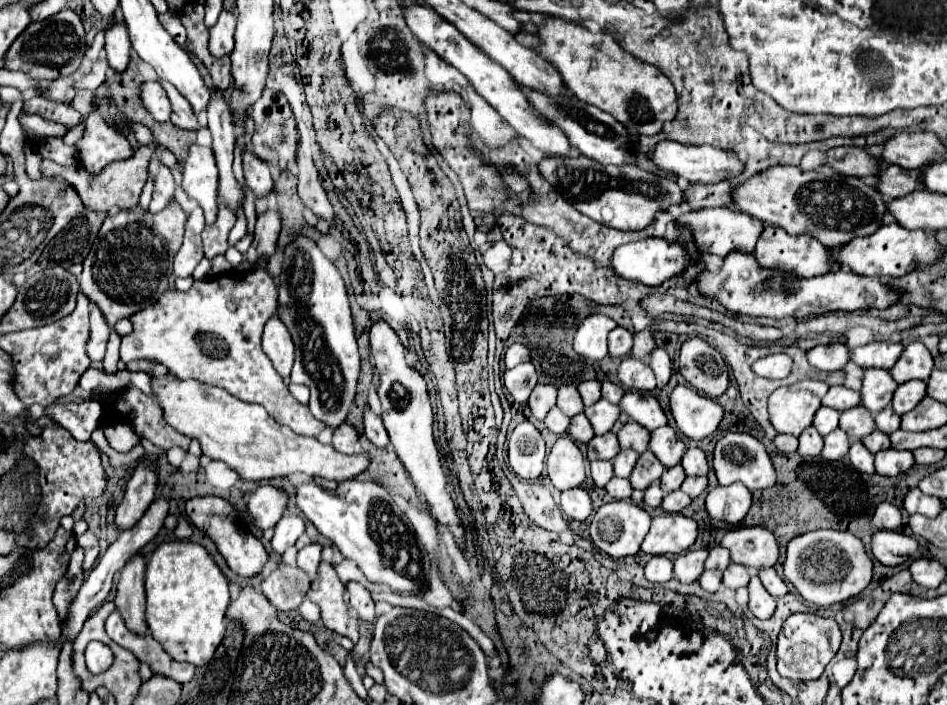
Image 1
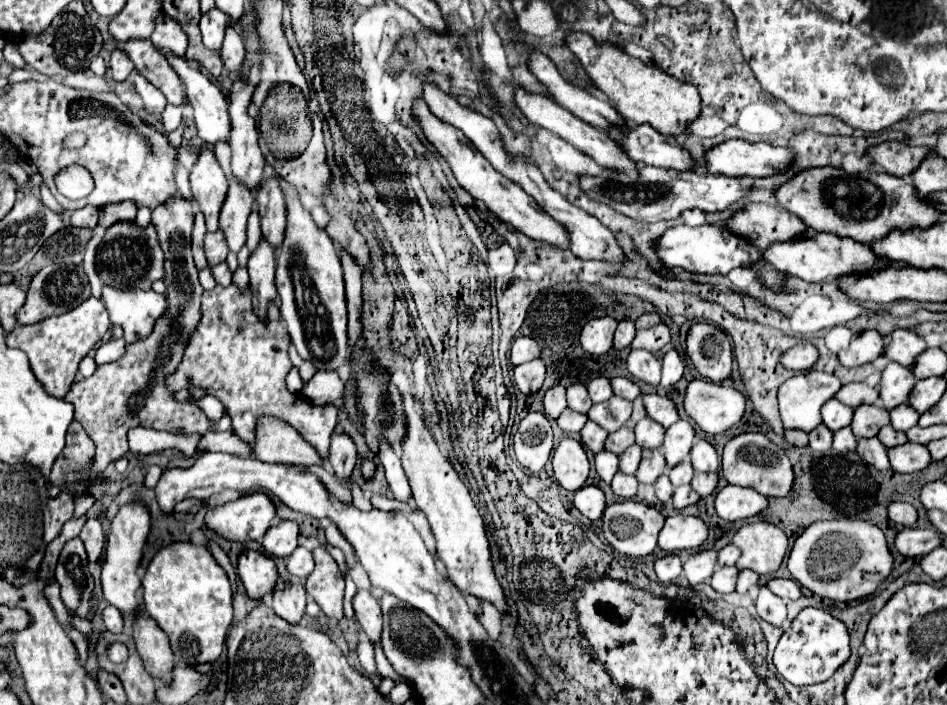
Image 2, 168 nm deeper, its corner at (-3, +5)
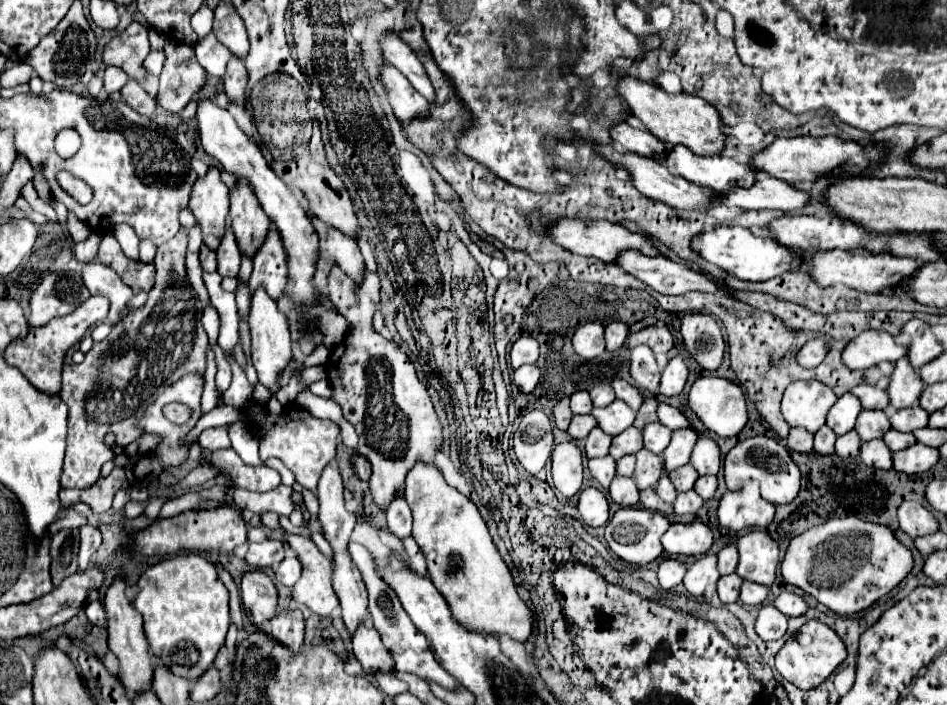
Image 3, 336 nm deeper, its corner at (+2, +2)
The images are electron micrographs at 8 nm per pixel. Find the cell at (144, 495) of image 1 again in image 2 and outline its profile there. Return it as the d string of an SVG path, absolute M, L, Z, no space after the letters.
M134 500L130 504L120 506L118 514L112 520L110 534L108 534L108 556L102 566L102 592L104 598L116 606L126 622L134 620L134 612L138 608L136 600L136 590L140 588L140 580L136 576L136 568L142 558L142 548L146 542L146 536L150 532L150 510L148 504L142 500Z

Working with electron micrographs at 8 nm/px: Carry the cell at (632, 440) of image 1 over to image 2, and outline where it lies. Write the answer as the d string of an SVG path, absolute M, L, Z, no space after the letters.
M642 418L636 426L634 426L634 434L636 434L636 444L642 448L658 448L664 440L664 428L650 420L650 418Z

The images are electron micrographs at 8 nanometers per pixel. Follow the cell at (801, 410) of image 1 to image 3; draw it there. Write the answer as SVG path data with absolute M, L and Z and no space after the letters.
M797 381L785 389L781 413L791 427L805 427L815 433L825 425L829 409L835 405L837 395L819 381Z

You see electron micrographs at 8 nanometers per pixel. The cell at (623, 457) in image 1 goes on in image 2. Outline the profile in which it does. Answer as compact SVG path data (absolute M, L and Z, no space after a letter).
M632 444L630 448L626 448L624 454L620 454L620 472L634 474L638 470L638 464L640 464L640 446Z

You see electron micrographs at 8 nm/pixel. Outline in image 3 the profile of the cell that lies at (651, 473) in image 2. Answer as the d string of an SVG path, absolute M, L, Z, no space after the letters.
M647 449L637 453L637 467L635 467L635 483L639 489L651 489L657 485L659 477L663 475L663 457L655 455Z

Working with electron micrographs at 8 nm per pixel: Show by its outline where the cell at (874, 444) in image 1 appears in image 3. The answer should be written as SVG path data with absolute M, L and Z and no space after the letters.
M889 429L883 437L883 441L887 443L887 447L895 453L895 451L901 451L901 449L907 449L911 445L917 443L915 435L913 433L901 433L901 431L895 431L895 429Z

